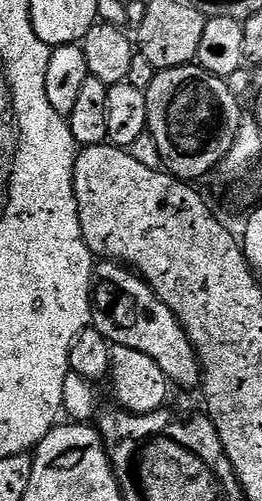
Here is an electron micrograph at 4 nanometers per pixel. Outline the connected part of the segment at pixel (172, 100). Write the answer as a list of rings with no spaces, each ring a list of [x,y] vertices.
[[[197,63],[186,64],[182,68],[164,68],[155,71],[151,84],[145,91],[148,102],[148,122],[146,127],[156,140],[156,147],[160,150],[162,168],[170,175],[187,182],[198,182],[201,176],[213,173],[218,163],[225,158],[232,142],[236,140],[238,127],[241,126],[244,113],[239,97],[228,90],[225,79],[214,76],[210,72],[199,68]]]

